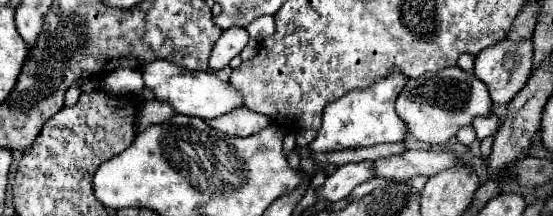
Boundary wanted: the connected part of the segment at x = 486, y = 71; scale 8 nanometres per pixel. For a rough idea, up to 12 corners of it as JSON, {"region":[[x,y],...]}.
{"region":[[532,41],[486,47],[474,75],[508,105],[532,67]]}

